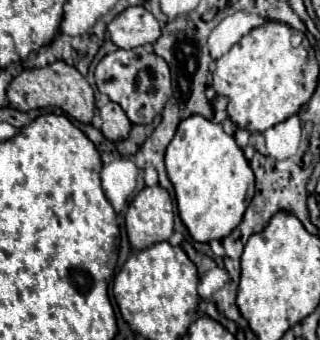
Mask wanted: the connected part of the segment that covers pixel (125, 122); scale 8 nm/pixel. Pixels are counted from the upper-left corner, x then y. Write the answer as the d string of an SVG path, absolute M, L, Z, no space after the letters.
M107 103L99 109L99 115L103 119L103 135L109 141L121 141L129 135L131 131L131 121L127 119L127 115L121 111L121 107L117 103Z

